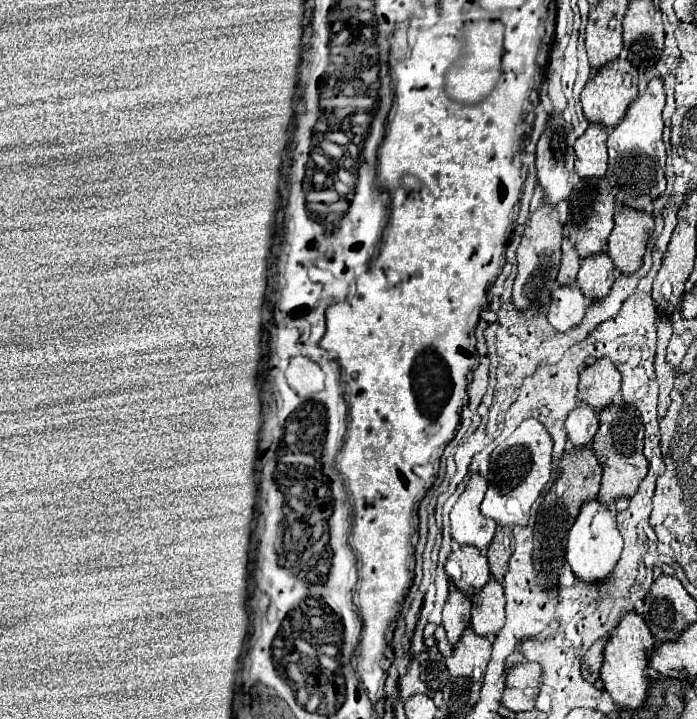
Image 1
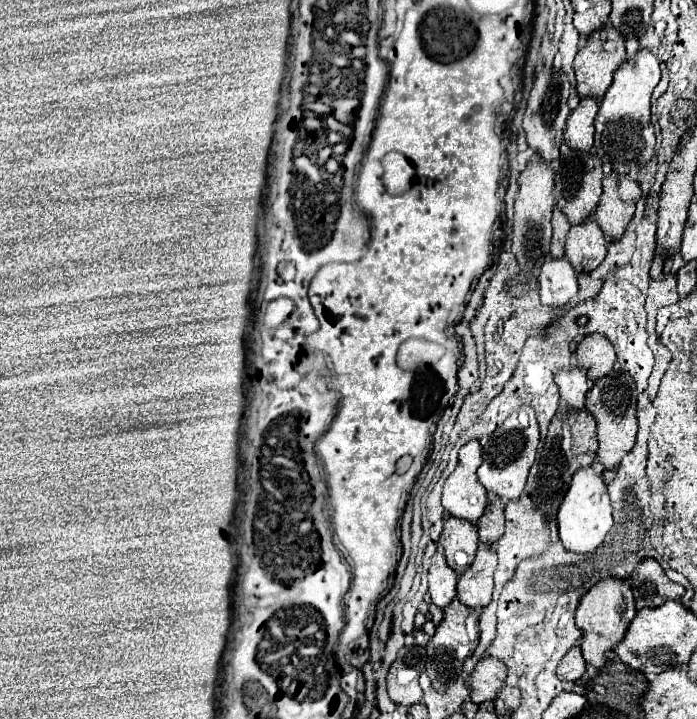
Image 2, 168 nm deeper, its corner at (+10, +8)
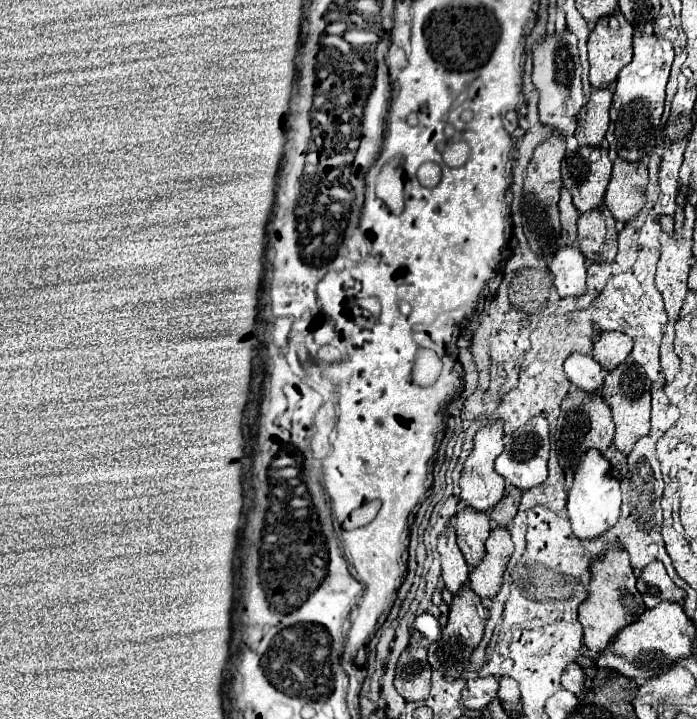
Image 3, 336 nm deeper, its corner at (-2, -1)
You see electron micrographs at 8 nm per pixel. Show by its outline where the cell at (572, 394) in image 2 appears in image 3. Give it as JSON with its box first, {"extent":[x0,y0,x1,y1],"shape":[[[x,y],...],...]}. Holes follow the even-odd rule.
{"extent":[564,353,606,393],"shape":[[[572,353],[564,361],[564,371],[566,371],[570,383],[586,393],[594,393],[604,385],[606,371],[600,367],[600,363],[594,361],[592,355]]]}

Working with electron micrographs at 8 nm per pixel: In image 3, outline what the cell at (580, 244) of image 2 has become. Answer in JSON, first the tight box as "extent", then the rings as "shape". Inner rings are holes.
{"extent":[578,207,616,263],"shape":[[[608,207],[586,211],[578,219],[578,245],[588,263],[612,261],[616,255],[616,219]]]}

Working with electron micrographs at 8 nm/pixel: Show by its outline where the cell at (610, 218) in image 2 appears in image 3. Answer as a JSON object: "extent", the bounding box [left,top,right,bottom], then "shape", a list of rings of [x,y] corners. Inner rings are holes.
{"extent":[604,157,648,223],"shape":[[[616,157],[612,179],[608,183],[608,191],[604,193],[604,203],[618,219],[618,223],[634,219],[642,209],[646,185],[648,169],[644,159],[640,159],[640,163],[624,163],[624,159]]]}

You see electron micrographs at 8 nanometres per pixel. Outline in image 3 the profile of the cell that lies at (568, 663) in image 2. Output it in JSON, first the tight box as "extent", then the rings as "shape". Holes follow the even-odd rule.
{"extent":[562,663,584,695],"shape":[[[570,663],[562,675],[562,687],[572,691],[574,695],[580,695],[582,683],[584,683],[584,671],[580,669],[578,663]]]}

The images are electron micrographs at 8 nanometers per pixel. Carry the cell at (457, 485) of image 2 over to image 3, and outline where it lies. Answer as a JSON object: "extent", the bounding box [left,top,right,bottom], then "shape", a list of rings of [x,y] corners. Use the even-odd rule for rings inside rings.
{"extent":[460,421,504,511],"shape":[[[492,421],[486,427],[480,427],[478,433],[474,435],[474,447],[472,453],[468,455],[462,475],[460,475],[460,499],[464,501],[464,505],[474,507],[476,511],[488,511],[492,509],[504,495],[504,479],[500,479],[500,475],[496,475],[494,471],[494,459],[502,453],[504,449],[504,429],[500,421]]]}

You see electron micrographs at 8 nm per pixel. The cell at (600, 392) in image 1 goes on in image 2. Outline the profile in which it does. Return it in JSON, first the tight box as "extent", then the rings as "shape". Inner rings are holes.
{"extent":[576,334,616,380],"shape":[[[600,334],[586,336],[576,348],[576,358],[578,358],[578,366],[586,370],[590,380],[598,380],[604,374],[608,374],[616,362],[612,344],[608,342],[608,338]]]}

